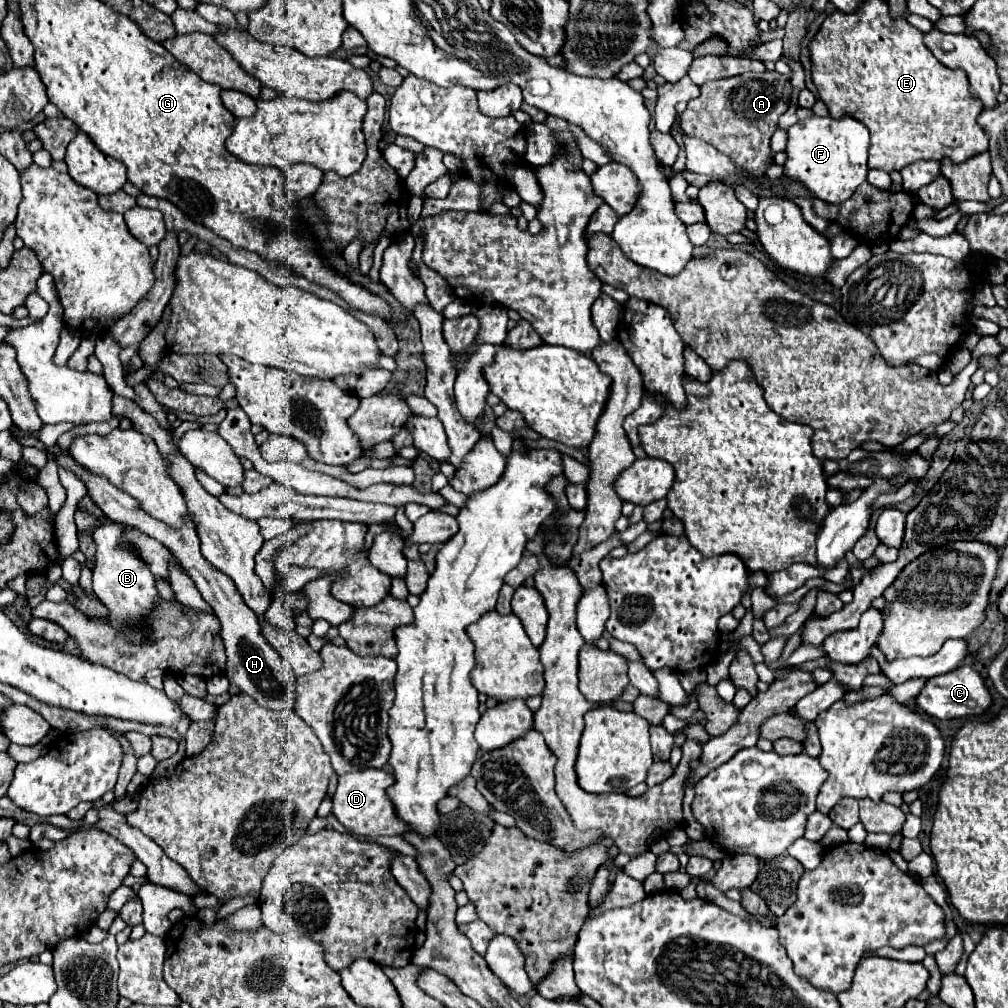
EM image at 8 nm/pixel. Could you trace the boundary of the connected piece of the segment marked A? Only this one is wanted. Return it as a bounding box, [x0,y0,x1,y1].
[680,72,790,176]

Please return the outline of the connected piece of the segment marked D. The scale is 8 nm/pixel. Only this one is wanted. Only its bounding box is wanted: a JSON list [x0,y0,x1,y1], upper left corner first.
[332,770,408,838]

